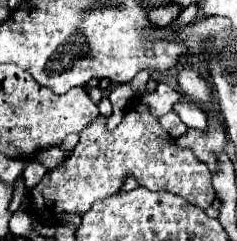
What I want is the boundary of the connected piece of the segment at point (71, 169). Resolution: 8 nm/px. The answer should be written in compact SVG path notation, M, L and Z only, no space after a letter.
M140 97L124 113L114 131L108 131L106 123L108 117L98 115L94 123L82 129L76 149L58 167L46 171L36 187L26 189L32 211L36 211L40 217L52 219L56 219L60 211L84 215L96 201L118 193L126 177L134 177L138 185L152 191L176 193L202 209L212 205L216 199L212 173L202 161L196 159L192 149L176 145L174 137L160 127L158 117Z

